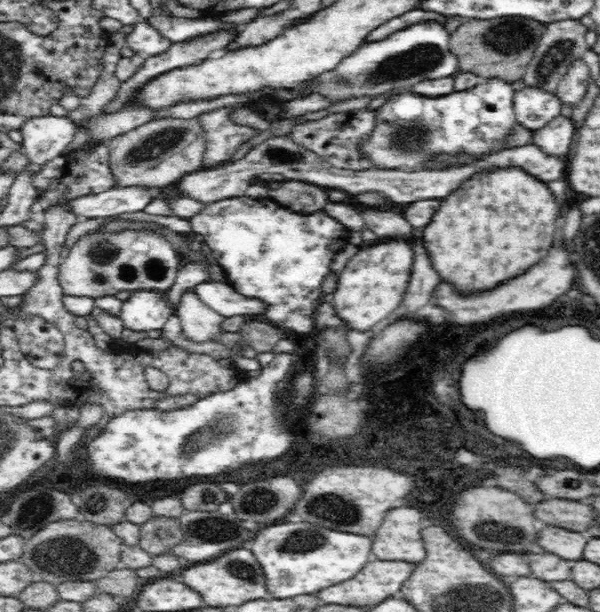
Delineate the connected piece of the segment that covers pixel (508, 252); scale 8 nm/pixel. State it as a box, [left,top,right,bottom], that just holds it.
[421,169,559,297]

